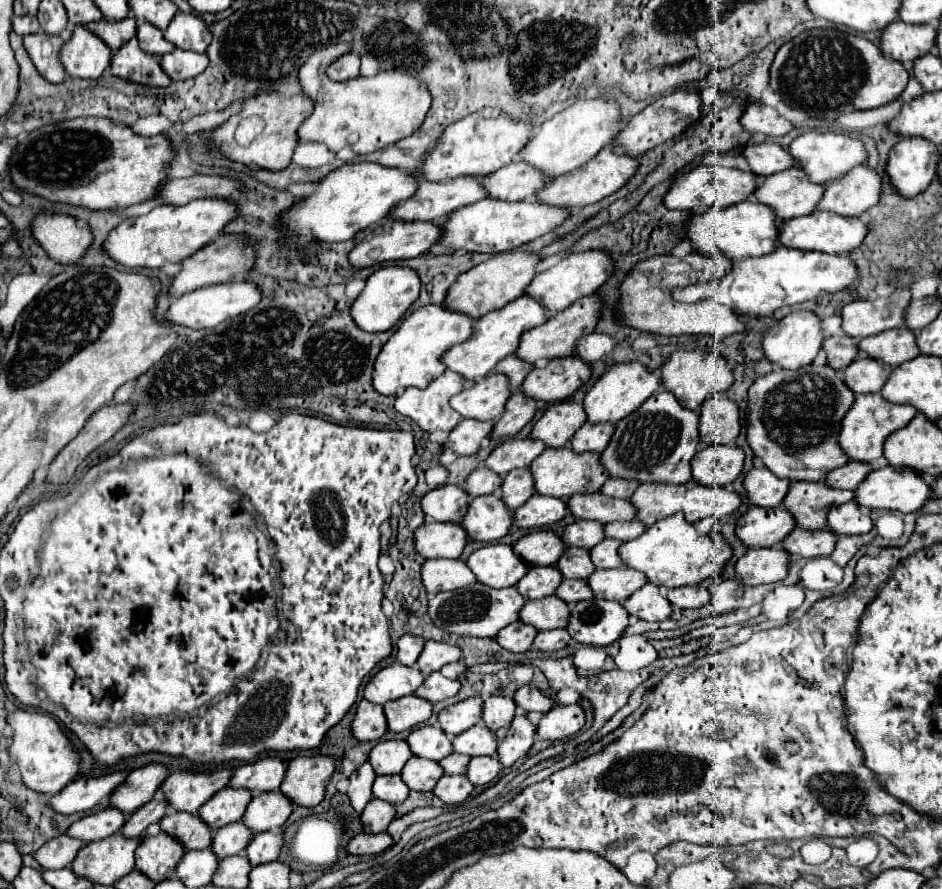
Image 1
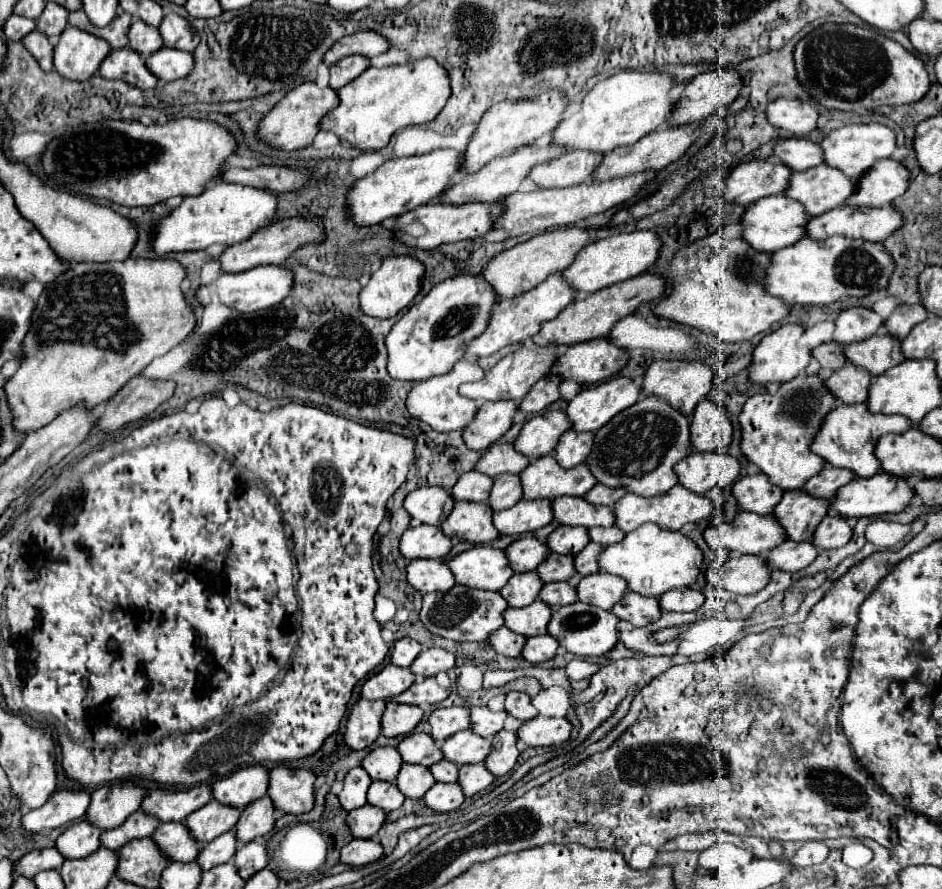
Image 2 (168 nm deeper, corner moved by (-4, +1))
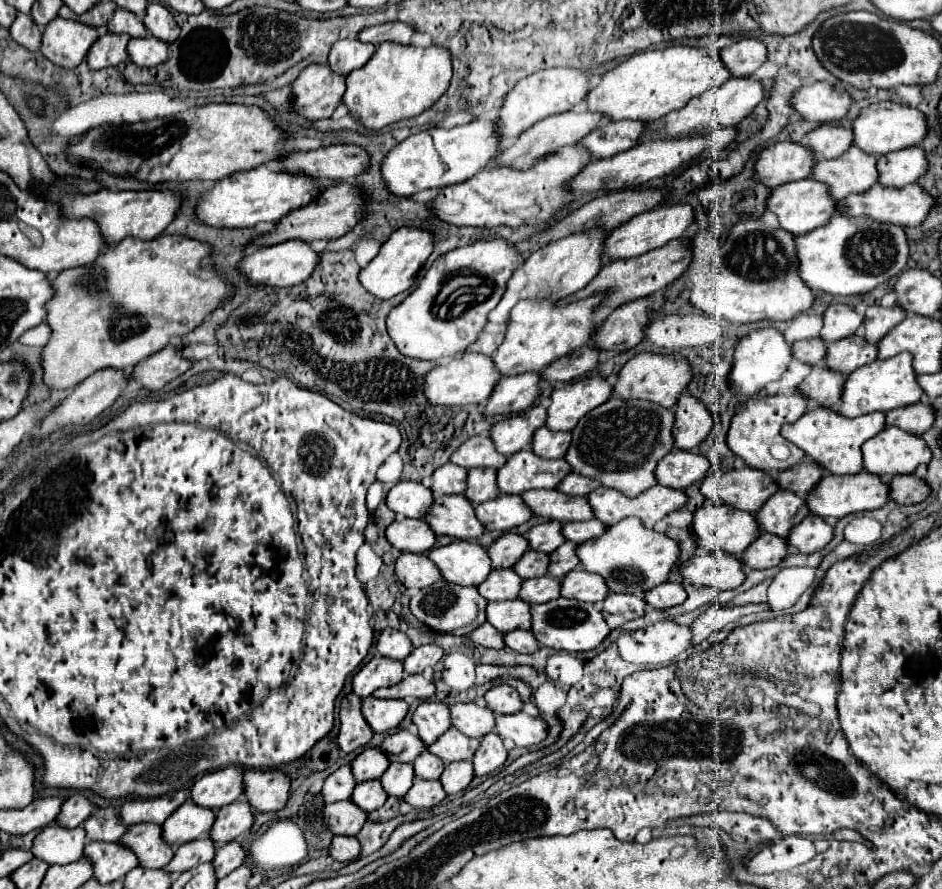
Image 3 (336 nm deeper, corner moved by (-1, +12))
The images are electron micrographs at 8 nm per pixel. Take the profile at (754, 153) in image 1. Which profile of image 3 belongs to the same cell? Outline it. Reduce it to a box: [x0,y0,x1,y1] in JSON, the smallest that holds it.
[805,124,853,158]

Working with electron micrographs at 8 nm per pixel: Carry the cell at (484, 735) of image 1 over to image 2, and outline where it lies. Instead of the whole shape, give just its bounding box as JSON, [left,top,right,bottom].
[440,731,490,765]

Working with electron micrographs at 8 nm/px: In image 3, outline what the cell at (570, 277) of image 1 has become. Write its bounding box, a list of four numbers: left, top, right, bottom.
[603,204,693,262]

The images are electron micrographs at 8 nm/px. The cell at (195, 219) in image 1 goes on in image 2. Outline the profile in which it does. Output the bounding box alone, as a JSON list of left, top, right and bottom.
[154,181,278,257]

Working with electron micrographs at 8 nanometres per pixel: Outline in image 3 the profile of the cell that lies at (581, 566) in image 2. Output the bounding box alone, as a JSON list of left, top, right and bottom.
[549,542,579,580]

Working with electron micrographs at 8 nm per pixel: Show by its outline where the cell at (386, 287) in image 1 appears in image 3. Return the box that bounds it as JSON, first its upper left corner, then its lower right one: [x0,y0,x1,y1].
[359,228,433,300]

